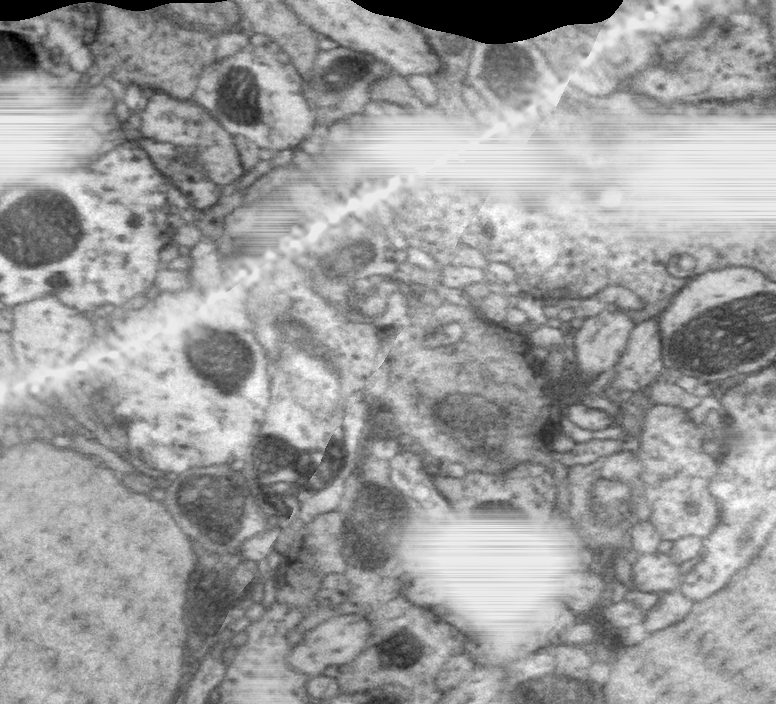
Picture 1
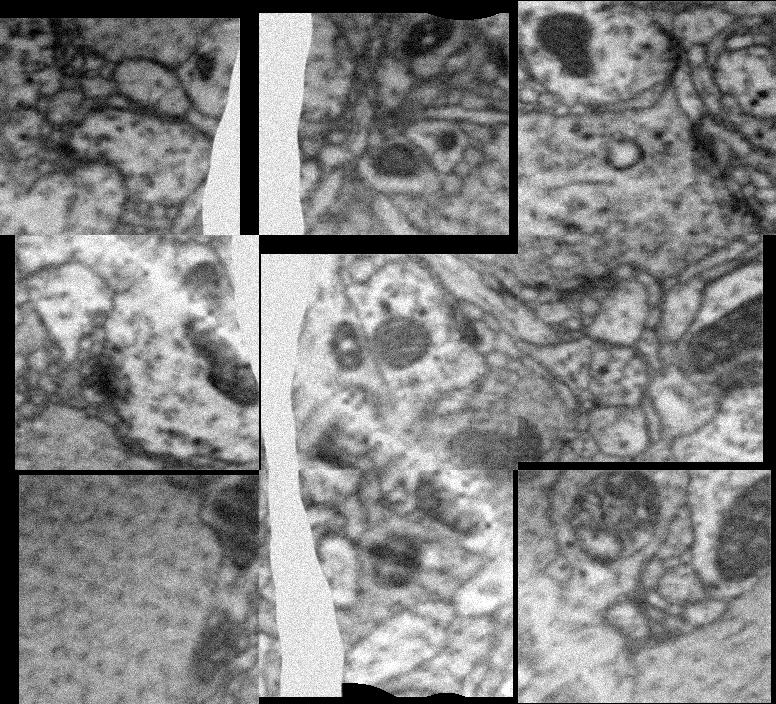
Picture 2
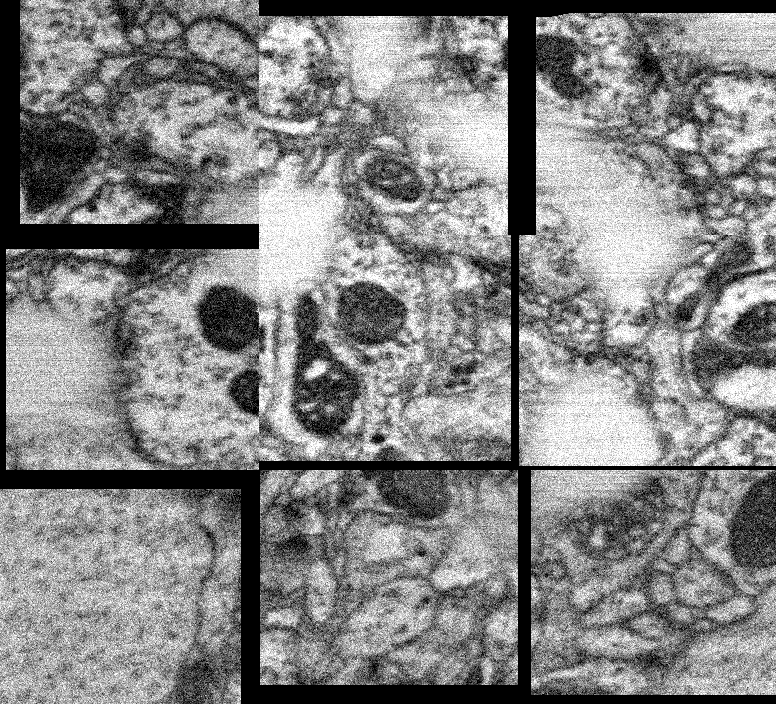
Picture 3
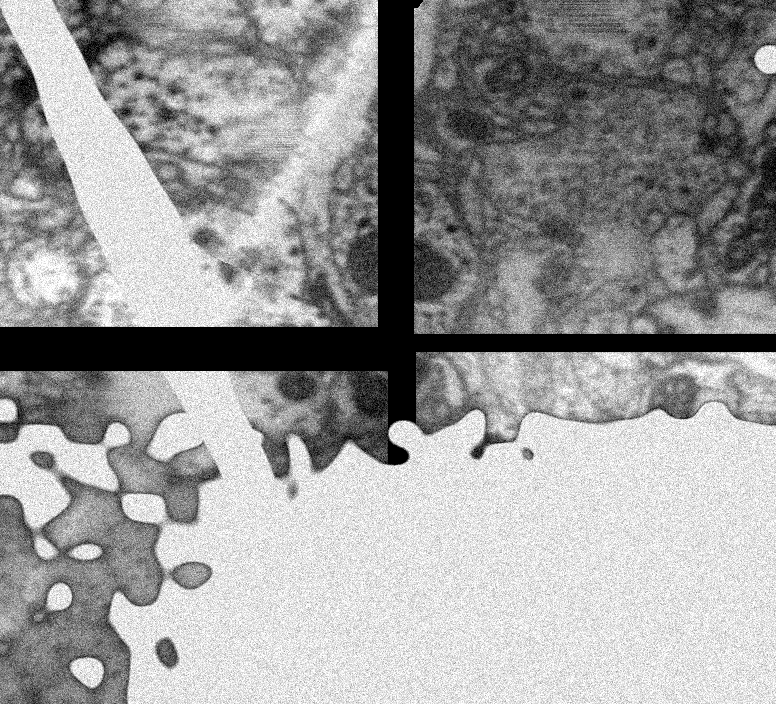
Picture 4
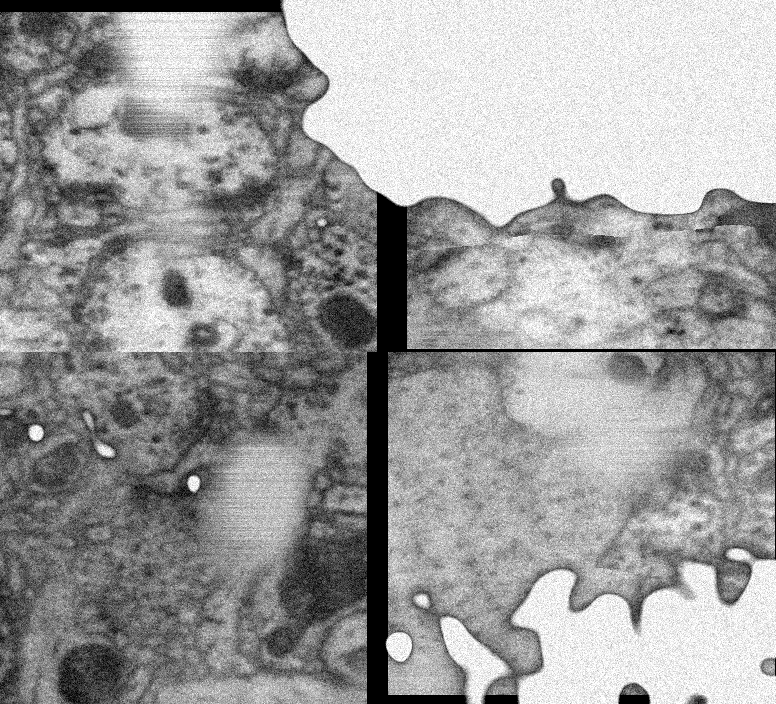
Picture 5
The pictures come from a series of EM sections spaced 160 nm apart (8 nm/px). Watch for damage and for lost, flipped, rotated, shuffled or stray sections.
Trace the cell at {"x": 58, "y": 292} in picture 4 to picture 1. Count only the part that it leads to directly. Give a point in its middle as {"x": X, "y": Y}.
{"x": 45, "y": 331}

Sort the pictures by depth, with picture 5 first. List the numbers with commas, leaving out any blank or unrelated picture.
5, 4, 3, 2, 1

